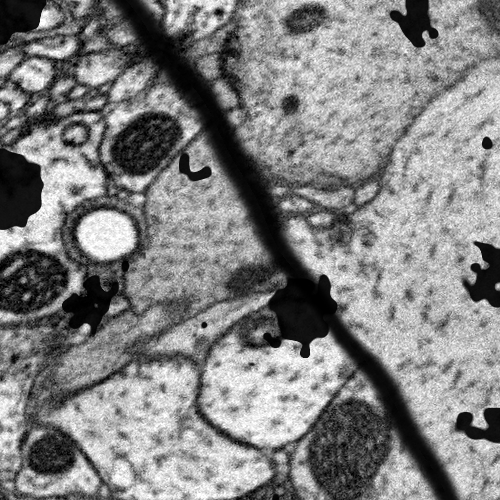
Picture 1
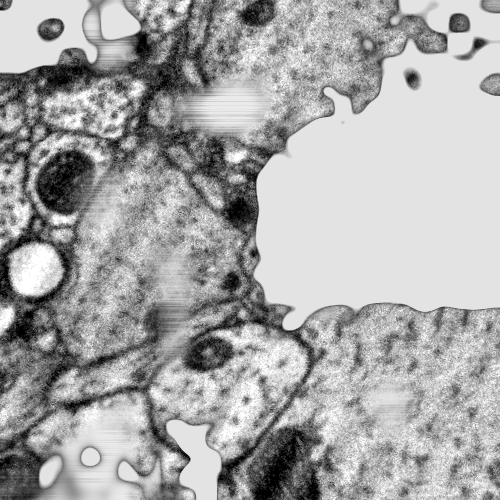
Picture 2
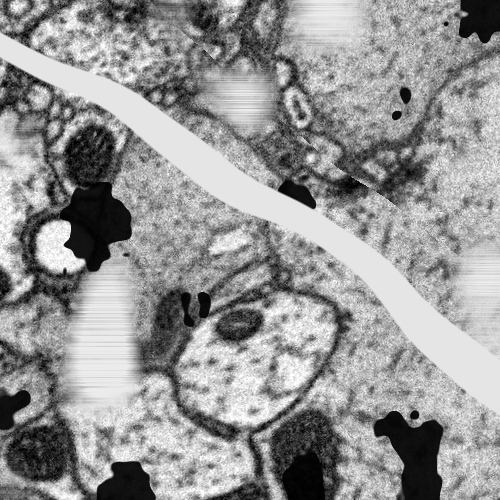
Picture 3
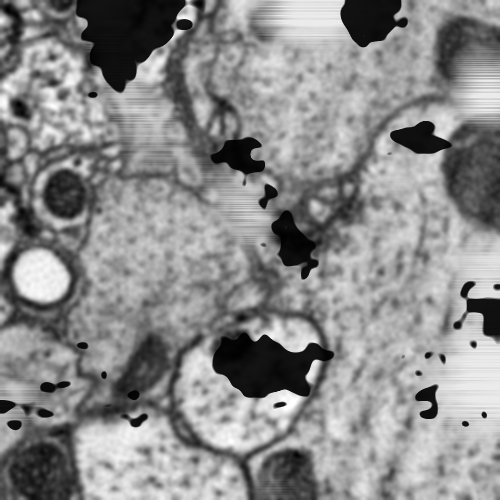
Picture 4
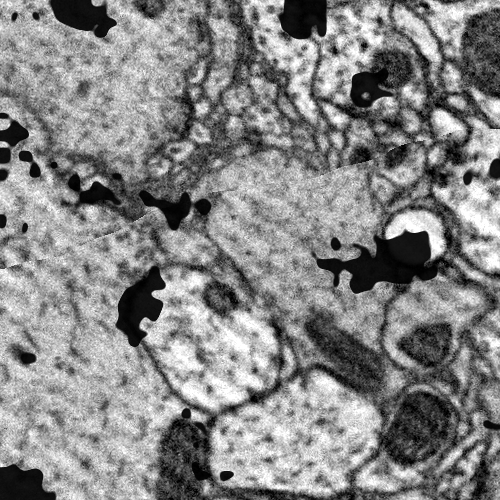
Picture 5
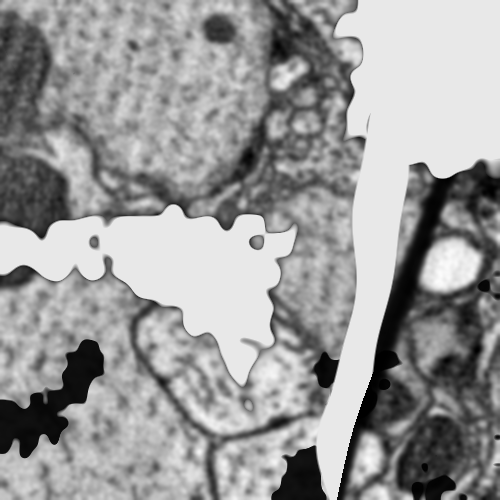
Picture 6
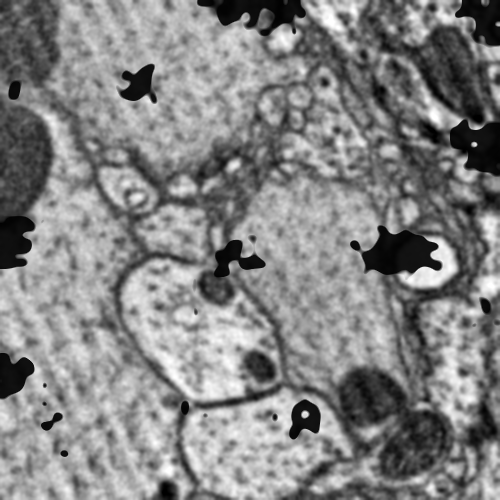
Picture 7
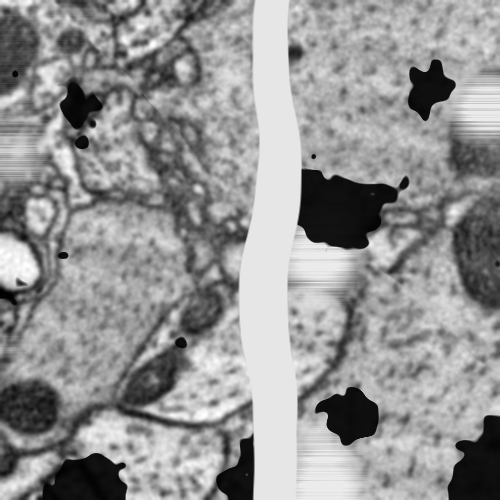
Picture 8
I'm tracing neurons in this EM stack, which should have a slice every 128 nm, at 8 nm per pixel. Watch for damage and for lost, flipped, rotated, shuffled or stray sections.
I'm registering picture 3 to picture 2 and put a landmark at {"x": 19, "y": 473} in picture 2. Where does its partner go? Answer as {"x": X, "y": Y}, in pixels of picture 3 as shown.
{"x": 28, "y": 450}

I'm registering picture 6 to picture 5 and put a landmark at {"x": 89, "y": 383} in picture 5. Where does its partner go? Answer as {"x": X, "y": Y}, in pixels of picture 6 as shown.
{"x": 114, "y": 438}

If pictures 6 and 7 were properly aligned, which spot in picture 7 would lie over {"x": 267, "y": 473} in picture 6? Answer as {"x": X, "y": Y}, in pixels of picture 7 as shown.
{"x": 248, "y": 447}

